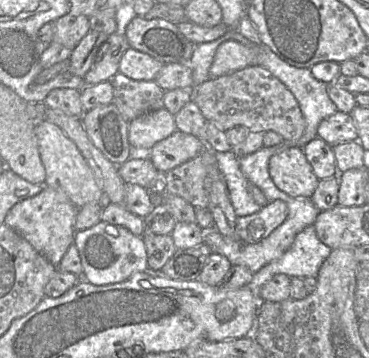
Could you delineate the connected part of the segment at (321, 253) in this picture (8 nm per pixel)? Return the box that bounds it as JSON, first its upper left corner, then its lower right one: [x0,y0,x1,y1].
[248,225,332,306]

